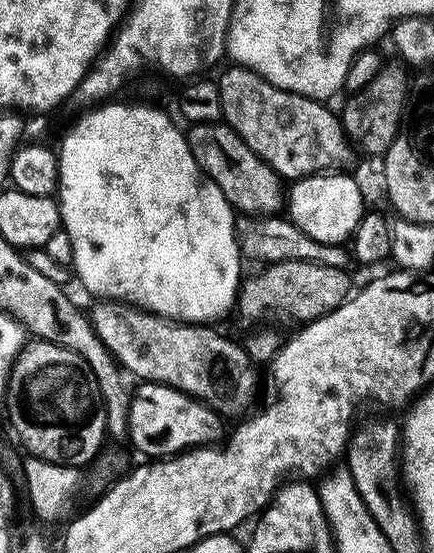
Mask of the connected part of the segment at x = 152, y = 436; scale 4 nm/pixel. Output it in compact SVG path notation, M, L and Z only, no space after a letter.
M143 382L136 391L133 390L131 409L128 411L129 438L137 449L148 454L148 457L168 457L186 448L217 444L225 436L223 419L219 412L213 411L201 400L193 399L185 393L160 383Z

